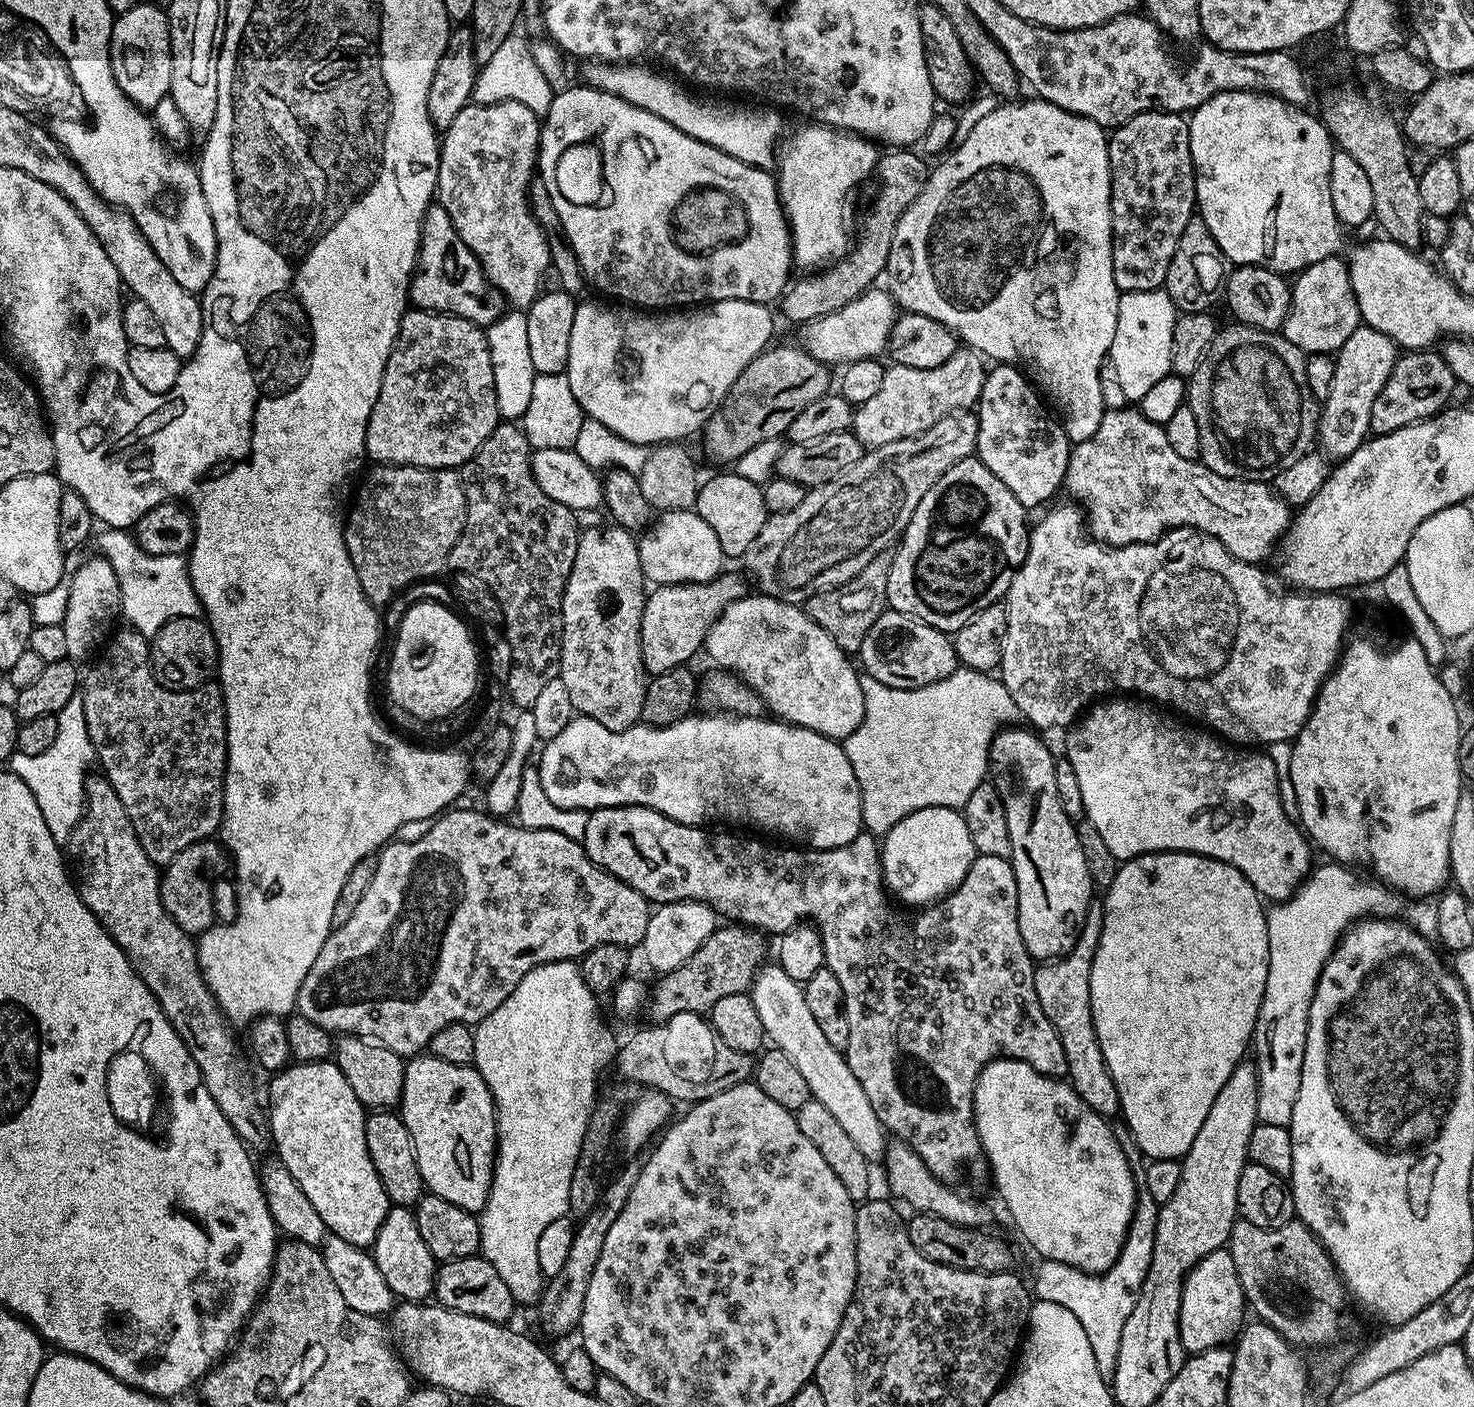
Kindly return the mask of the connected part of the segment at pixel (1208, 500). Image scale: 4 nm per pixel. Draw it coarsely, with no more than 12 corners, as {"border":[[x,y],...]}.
{"border":[[1109,408],[1063,487],[1105,546],[1173,528],[1259,565],[1290,505]]}

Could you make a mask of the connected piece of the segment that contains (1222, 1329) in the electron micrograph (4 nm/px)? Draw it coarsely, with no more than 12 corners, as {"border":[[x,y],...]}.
{"border":[[1227,1247],[1182,1290],[1185,1353],[1227,1345],[1244,1327],[1244,1291]]}

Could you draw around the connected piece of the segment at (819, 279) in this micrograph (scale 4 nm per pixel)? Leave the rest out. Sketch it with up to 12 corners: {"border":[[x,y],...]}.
{"border":[[888,150],[848,253],[779,297],[793,326],[842,310],[885,275],[930,164]]}

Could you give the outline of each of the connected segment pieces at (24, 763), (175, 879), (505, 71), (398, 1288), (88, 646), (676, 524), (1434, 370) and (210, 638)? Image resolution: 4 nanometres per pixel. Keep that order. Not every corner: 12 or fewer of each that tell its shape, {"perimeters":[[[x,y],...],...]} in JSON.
{"perimeters":[[[90,740],[16,751],[10,770],[67,845],[84,816]],[[199,840],[163,865],[162,906],[196,938],[217,923],[223,843]],[[513,34],[479,65],[471,99],[522,102],[543,118],[553,95],[529,41]],[[389,1207],[370,1255],[393,1297],[427,1301],[438,1262],[411,1207]],[[85,559],[71,580],[66,650],[76,664],[105,645],[121,594],[114,568]],[[661,512],[639,537],[649,585],[701,584],[726,568],[695,512]],[[1408,350],[1374,398],[1377,436],[1428,420],[1458,385],[1436,350]],[[178,617],[151,637],[157,682],[175,692],[220,667],[212,627]]]}

